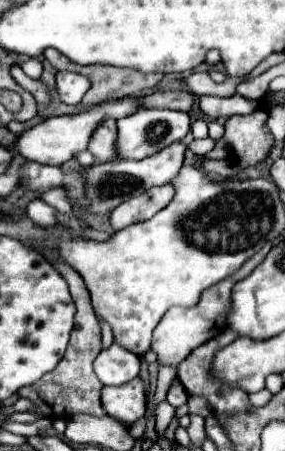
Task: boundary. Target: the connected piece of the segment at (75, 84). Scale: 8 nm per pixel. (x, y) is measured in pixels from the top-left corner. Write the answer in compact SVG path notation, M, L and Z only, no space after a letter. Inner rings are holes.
M60 71L56 75L57 93L68 105L78 105L88 89L90 89L90 81L84 75L70 73L70 71Z

